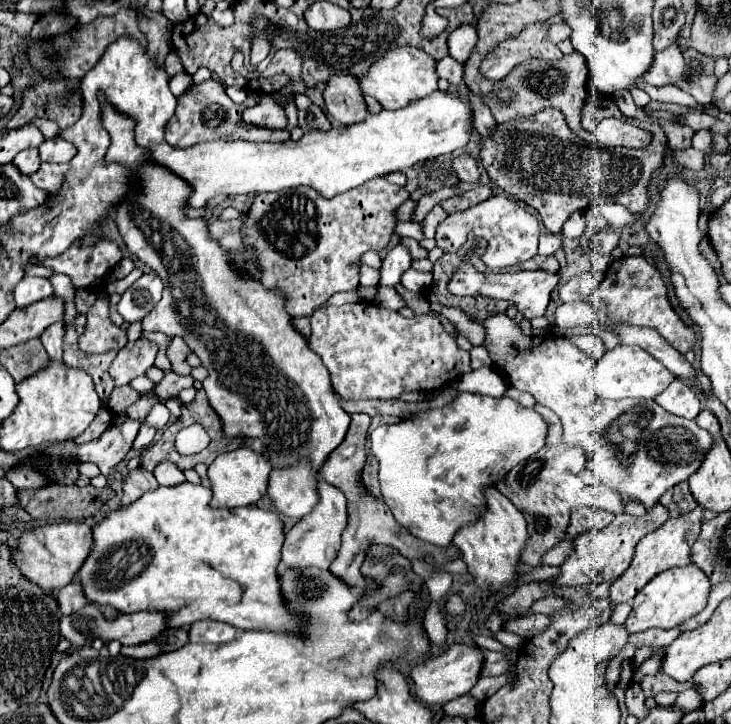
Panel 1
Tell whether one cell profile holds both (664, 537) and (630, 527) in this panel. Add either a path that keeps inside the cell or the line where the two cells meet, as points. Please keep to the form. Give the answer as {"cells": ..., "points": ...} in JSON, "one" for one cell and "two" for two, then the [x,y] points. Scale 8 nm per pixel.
{"cells":"two","points":[[612,584],[630,567],[636,545],[640,542],[640,539],[652,534],[652,531],[659,529],[670,518]]}

